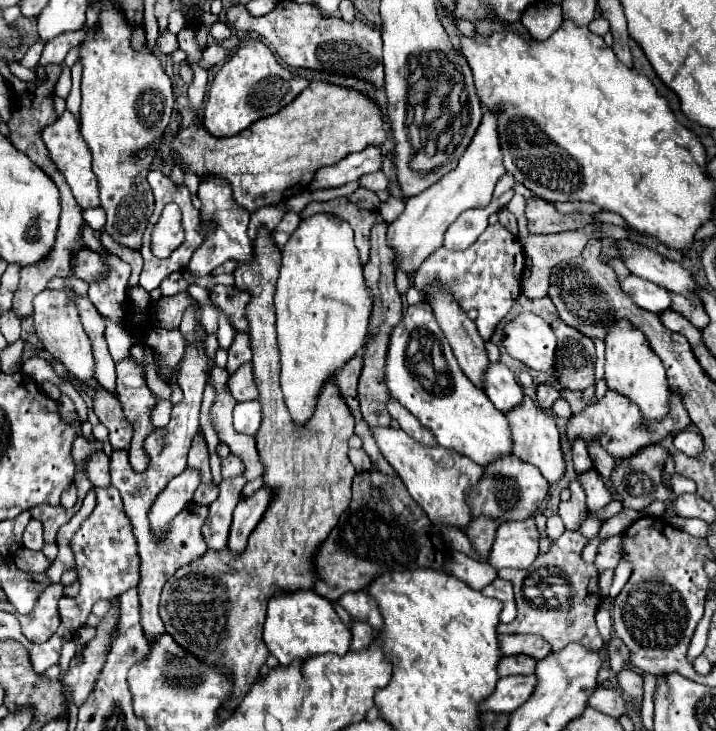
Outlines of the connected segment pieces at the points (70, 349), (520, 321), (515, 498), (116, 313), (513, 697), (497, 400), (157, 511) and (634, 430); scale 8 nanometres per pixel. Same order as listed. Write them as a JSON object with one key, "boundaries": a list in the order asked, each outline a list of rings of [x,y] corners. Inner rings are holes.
{"boundaries":[[[[62,287],[62,289],[46,289],[34,299],[34,327],[36,335],[42,341],[44,349],[54,355],[58,361],[62,361],[76,379],[90,379],[92,377],[92,367],[94,367],[94,357],[92,357],[92,345],[88,341],[88,335],[84,333],[78,317],[78,307],[76,307],[76,293],[72,287]]],[[[522,313],[504,327],[504,347],[510,357],[546,375],[556,373],[556,335],[534,313]]],[[[508,455],[494,461],[494,465],[484,467],[484,477],[472,491],[476,495],[468,493],[468,505],[472,505],[474,517],[488,515],[502,521],[516,521],[516,519],[526,519],[536,511],[538,503],[548,493],[548,481],[544,481],[542,473],[536,467],[520,461],[514,455]]],[[[102,255],[108,265],[112,265],[112,273],[104,279],[98,281],[96,285],[90,285],[88,297],[96,305],[96,309],[104,317],[114,317],[120,319],[126,313],[126,283],[130,277],[130,265],[122,263],[116,255]]],[[[518,675],[518,677],[502,677],[496,685],[496,691],[482,703],[482,711],[500,711],[512,713],[522,707],[528,697],[534,693],[538,683],[536,675]]],[[[490,363],[484,377],[486,377],[484,393],[488,395],[488,399],[494,403],[498,411],[508,413],[522,403],[524,391],[504,363]]],[[[186,467],[184,473],[180,473],[168,483],[168,487],[154,501],[150,513],[152,529],[156,529],[156,533],[164,533],[172,517],[176,517],[176,513],[180,513],[192,501],[192,495],[198,485],[200,485],[200,471],[190,467]]],[[[670,389],[670,411],[662,421],[648,421],[632,401],[620,393],[608,391],[598,403],[588,405],[580,415],[572,415],[568,421],[568,435],[570,441],[576,439],[576,431],[582,431],[582,437],[586,441],[596,439],[600,445],[614,457],[614,459],[624,459],[630,457],[632,453],[640,451],[646,445],[662,441],[670,431],[680,431],[680,427],[688,427],[692,421],[686,413],[686,407],[676,391]]]]}

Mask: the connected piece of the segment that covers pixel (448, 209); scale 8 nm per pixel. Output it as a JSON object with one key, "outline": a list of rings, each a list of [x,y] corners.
{"outline":[[[484,109],[482,123],[464,151],[464,155],[458,161],[458,167],[444,175],[438,183],[428,187],[424,193],[406,199],[406,209],[398,219],[388,223],[388,245],[394,251],[394,267],[406,271],[408,277],[416,273],[416,269],[436,251],[442,247],[444,231],[450,227],[450,223],[456,221],[456,217],[470,209],[470,207],[484,207],[492,199],[492,191],[496,181],[506,173],[502,165],[502,153],[500,153],[500,141],[496,133],[496,113]]]}

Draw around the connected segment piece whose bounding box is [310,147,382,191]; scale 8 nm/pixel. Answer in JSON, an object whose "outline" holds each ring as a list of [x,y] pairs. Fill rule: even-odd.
{"outline":[[[368,147],[364,151],[358,153],[350,153],[348,157],[344,157],[338,165],[332,167],[324,167],[316,173],[310,189],[326,189],[326,187],[340,187],[346,185],[350,181],[356,181],[358,177],[366,175],[366,173],[374,173],[380,171],[382,165],[382,155],[380,155],[380,147]]]}

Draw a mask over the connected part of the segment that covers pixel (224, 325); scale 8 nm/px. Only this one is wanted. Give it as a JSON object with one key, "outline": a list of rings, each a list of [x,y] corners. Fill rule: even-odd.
{"outline":[[[220,313],[220,327],[218,327],[218,345],[222,349],[228,349],[232,345],[236,337],[236,331],[232,329],[232,325],[228,325],[228,321],[224,321],[224,313]]]}

